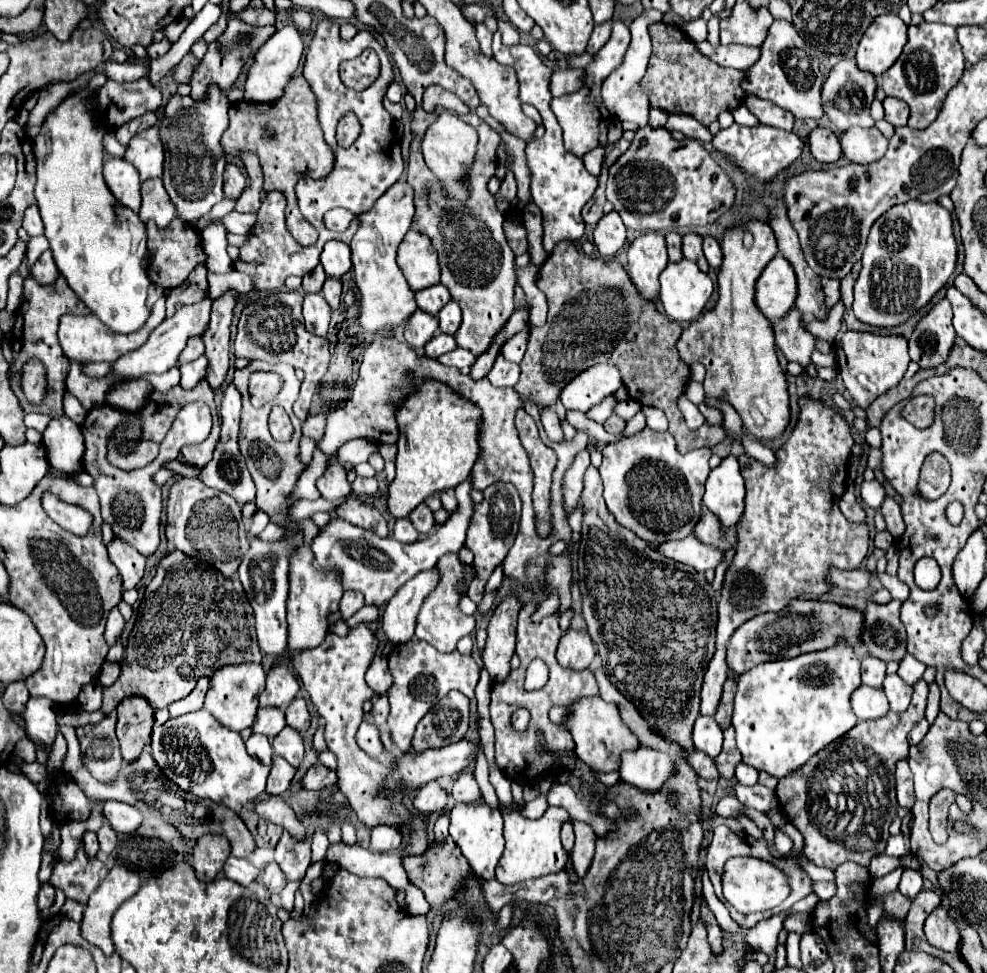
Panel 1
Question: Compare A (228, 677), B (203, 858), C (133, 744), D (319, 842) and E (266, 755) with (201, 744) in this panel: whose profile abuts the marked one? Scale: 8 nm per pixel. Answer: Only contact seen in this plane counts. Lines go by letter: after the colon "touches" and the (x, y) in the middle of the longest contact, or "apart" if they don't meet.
A: touches (220, 721)
B: apart
C: touches (150, 735)
D: apart
E: touches (254, 756)

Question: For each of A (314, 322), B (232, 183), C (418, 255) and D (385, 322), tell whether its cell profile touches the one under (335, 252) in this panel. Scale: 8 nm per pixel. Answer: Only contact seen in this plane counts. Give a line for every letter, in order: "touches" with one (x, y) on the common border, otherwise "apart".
A: apart
B: apart
C: apart
D: touches (350, 257)

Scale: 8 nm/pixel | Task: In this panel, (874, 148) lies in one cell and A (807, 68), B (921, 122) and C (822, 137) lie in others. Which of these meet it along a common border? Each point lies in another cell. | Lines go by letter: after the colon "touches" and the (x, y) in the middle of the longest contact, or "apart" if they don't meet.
A: apart
B: apart
C: touches (839, 144)

